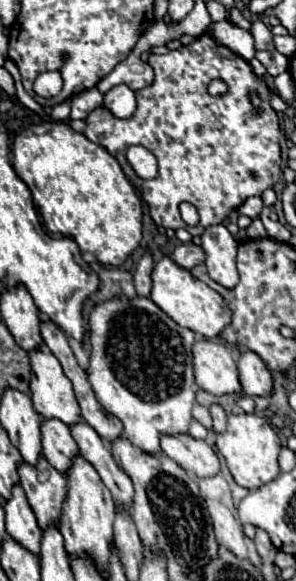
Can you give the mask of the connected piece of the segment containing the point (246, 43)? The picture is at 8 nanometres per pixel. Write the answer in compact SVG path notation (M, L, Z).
M221 21L217 22L217 29L211 29L211 33L207 34L222 46L234 50L234 54L238 54L246 60L254 58L254 52L256 52L254 38L248 30L242 30L242 28L233 26L227 21Z

